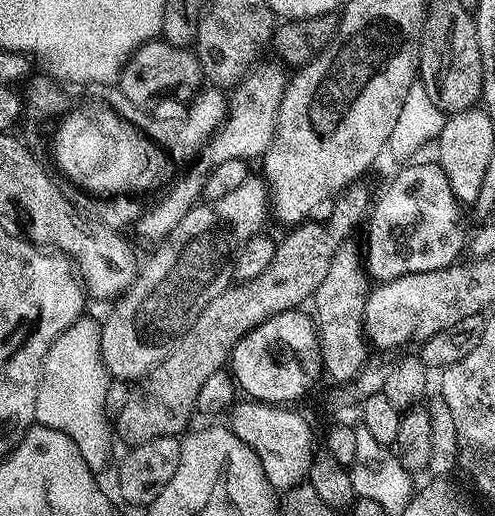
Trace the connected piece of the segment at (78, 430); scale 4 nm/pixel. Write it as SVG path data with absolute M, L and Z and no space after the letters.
M84 315L55 340L49 355L45 355L35 400L35 421L69 435L77 443L81 459L93 471L106 467L111 457L111 437L113 441L113 429L104 413L109 374L101 359L99 327L98 320Z

